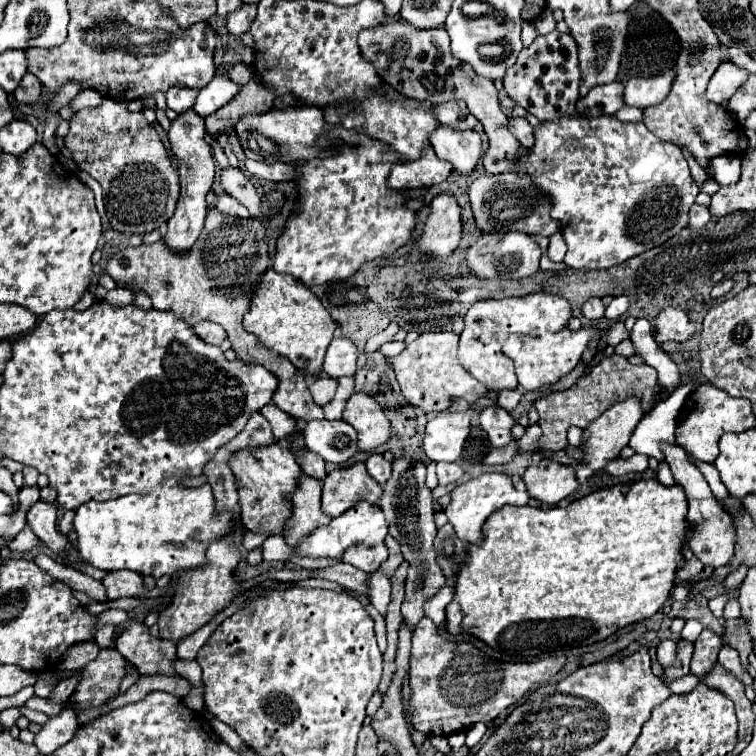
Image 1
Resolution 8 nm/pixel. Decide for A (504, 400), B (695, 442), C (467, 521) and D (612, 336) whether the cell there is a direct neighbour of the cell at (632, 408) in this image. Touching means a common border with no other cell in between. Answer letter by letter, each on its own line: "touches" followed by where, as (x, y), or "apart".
A: apart
B: apart
C: apart
D: apart

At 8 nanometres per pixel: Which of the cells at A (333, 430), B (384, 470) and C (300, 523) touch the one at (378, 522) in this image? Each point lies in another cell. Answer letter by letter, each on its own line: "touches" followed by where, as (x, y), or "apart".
A: apart
B: apart
C: touches (311, 530)

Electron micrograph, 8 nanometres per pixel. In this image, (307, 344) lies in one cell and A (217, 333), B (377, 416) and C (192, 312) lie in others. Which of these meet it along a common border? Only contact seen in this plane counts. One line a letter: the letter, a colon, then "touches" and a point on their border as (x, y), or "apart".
A: apart
B: apart
C: touches (256, 335)

